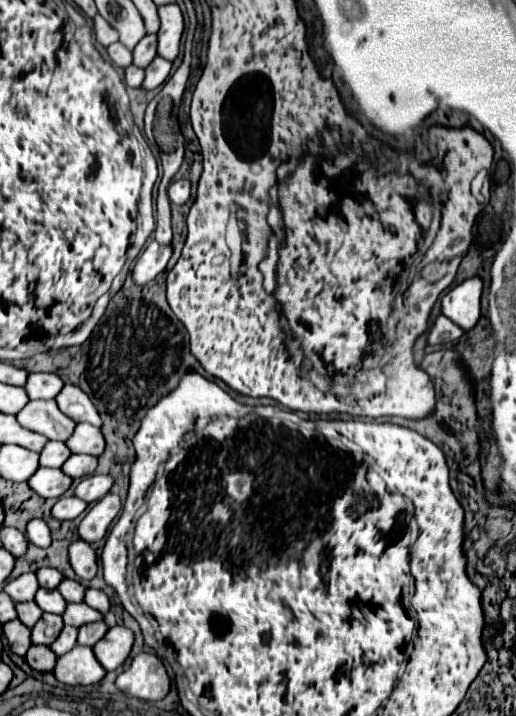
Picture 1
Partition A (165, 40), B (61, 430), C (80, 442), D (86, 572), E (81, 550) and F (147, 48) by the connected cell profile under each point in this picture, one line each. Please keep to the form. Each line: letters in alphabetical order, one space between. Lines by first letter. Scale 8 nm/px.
A
B
C
D E
F

